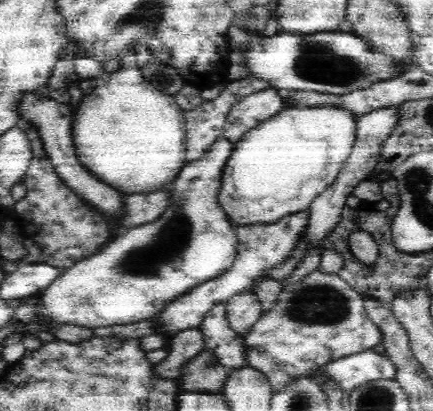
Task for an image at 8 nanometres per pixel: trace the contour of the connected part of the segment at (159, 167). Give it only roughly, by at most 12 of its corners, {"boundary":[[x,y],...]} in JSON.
{"boundary":[[134,60],[72,117],[80,164],[127,195],[186,163],[184,110]]}

